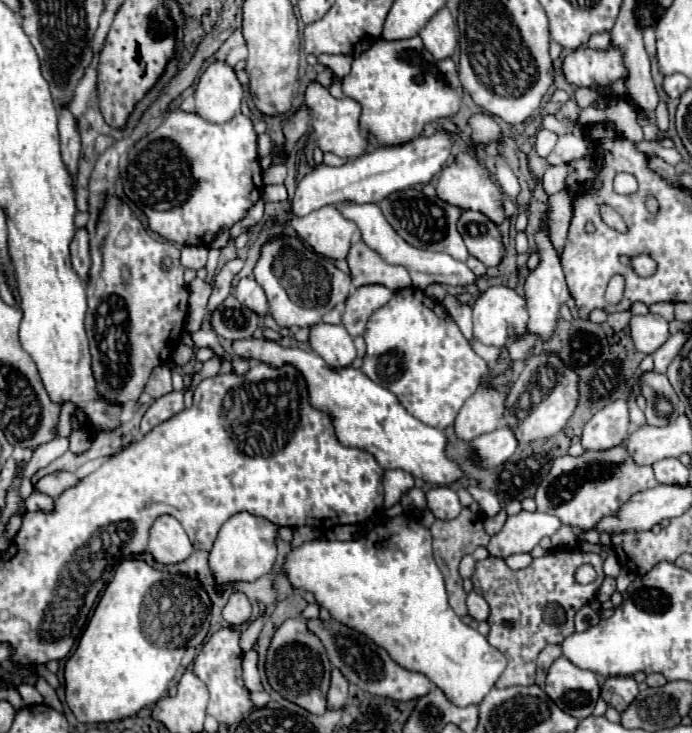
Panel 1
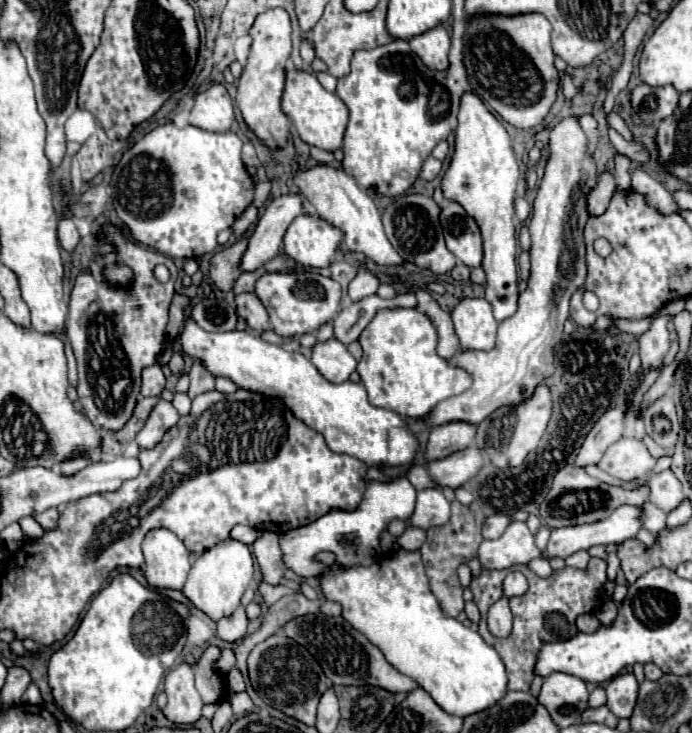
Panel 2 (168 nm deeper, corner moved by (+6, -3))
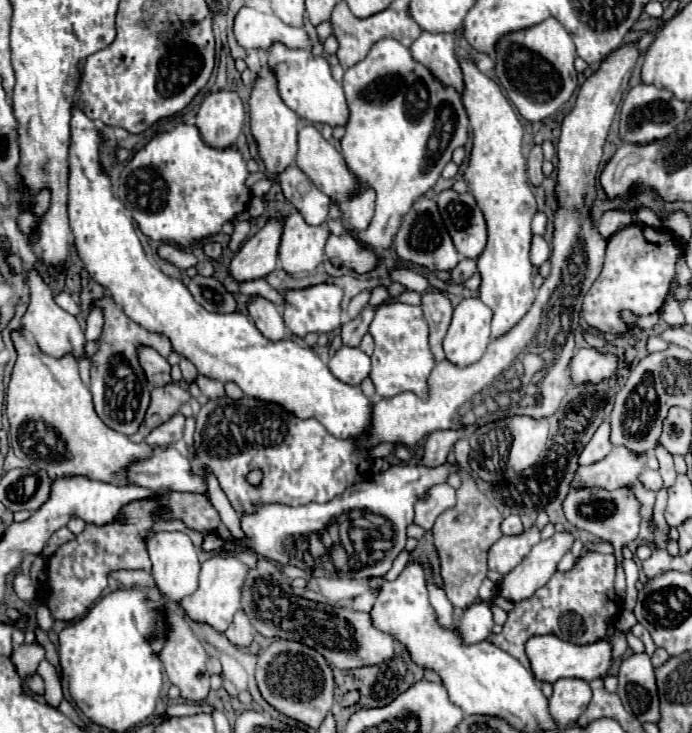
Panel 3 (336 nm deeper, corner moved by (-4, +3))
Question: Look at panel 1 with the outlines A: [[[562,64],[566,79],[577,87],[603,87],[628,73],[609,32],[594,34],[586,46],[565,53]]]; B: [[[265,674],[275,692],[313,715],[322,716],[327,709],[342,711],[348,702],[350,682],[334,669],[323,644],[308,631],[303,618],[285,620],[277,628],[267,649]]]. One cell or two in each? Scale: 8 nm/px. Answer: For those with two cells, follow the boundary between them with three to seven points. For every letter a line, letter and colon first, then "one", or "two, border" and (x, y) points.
A: two, border (611, 44), (605, 50), (596, 50), (585, 46)
B: two, border (333, 668), (329, 674), (329, 686), (325, 697), (325, 705), (328, 708)

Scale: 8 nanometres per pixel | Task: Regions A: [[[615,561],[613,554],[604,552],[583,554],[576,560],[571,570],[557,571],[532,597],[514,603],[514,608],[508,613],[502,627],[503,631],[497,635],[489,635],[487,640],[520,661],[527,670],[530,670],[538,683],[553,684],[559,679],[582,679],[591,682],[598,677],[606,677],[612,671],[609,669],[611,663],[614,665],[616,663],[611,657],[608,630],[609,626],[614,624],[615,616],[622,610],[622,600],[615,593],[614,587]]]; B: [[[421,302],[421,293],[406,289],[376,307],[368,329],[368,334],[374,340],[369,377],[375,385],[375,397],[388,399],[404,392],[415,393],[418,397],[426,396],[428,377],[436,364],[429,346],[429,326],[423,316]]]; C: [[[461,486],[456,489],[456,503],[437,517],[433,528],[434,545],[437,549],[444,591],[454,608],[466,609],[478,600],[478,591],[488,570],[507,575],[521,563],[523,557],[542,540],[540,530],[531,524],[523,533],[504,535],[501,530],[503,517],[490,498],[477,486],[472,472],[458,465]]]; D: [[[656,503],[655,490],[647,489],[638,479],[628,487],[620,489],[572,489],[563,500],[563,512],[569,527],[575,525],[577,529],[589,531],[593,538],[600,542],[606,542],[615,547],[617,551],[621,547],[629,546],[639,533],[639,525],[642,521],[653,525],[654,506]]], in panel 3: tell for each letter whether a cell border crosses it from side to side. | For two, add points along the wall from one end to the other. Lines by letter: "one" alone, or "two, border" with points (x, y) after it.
A: two, border (607, 640), (575, 644), (554, 634), (533, 635), (524, 644), (530, 669)
B: two, border (387, 301), (398, 300), (419, 306)
C: two, border (503, 535), (487, 551), (488, 569)
D: two, border (629, 486), (634, 498), (638, 502), (638, 512), (642, 520)

